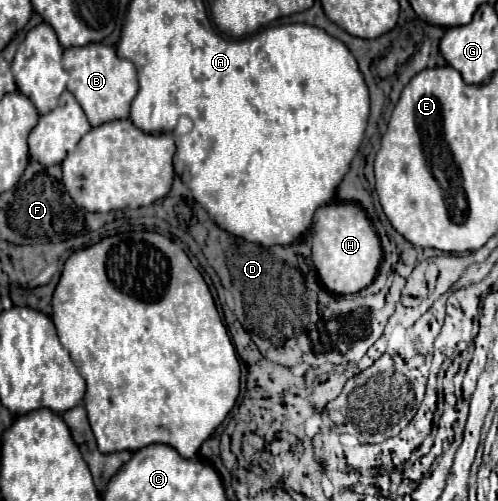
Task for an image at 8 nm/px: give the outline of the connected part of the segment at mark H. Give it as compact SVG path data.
M328 203L320 207L312 223L312 261L324 287L336 295L352 295L368 287L383 259L378 235L364 209L354 203Z

